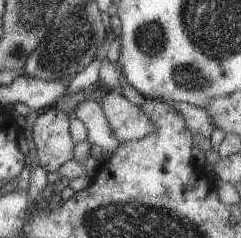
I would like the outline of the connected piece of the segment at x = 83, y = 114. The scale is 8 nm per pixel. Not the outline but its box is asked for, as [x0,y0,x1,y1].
[73,100,120,159]

